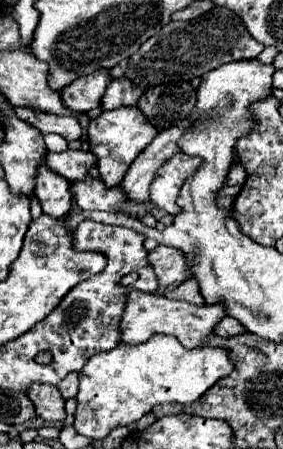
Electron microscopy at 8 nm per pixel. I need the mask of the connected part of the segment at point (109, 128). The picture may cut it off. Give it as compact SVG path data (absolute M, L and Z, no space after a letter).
M117 107L111 111L103 111L99 117L95 117L89 123L87 137L91 143L91 151L99 157L97 167L99 167L101 179L105 181L107 187L121 183L129 165L153 141L155 135L157 135L157 129L153 129L153 125L145 119L145 115L141 115L141 111L137 111L137 107Z

